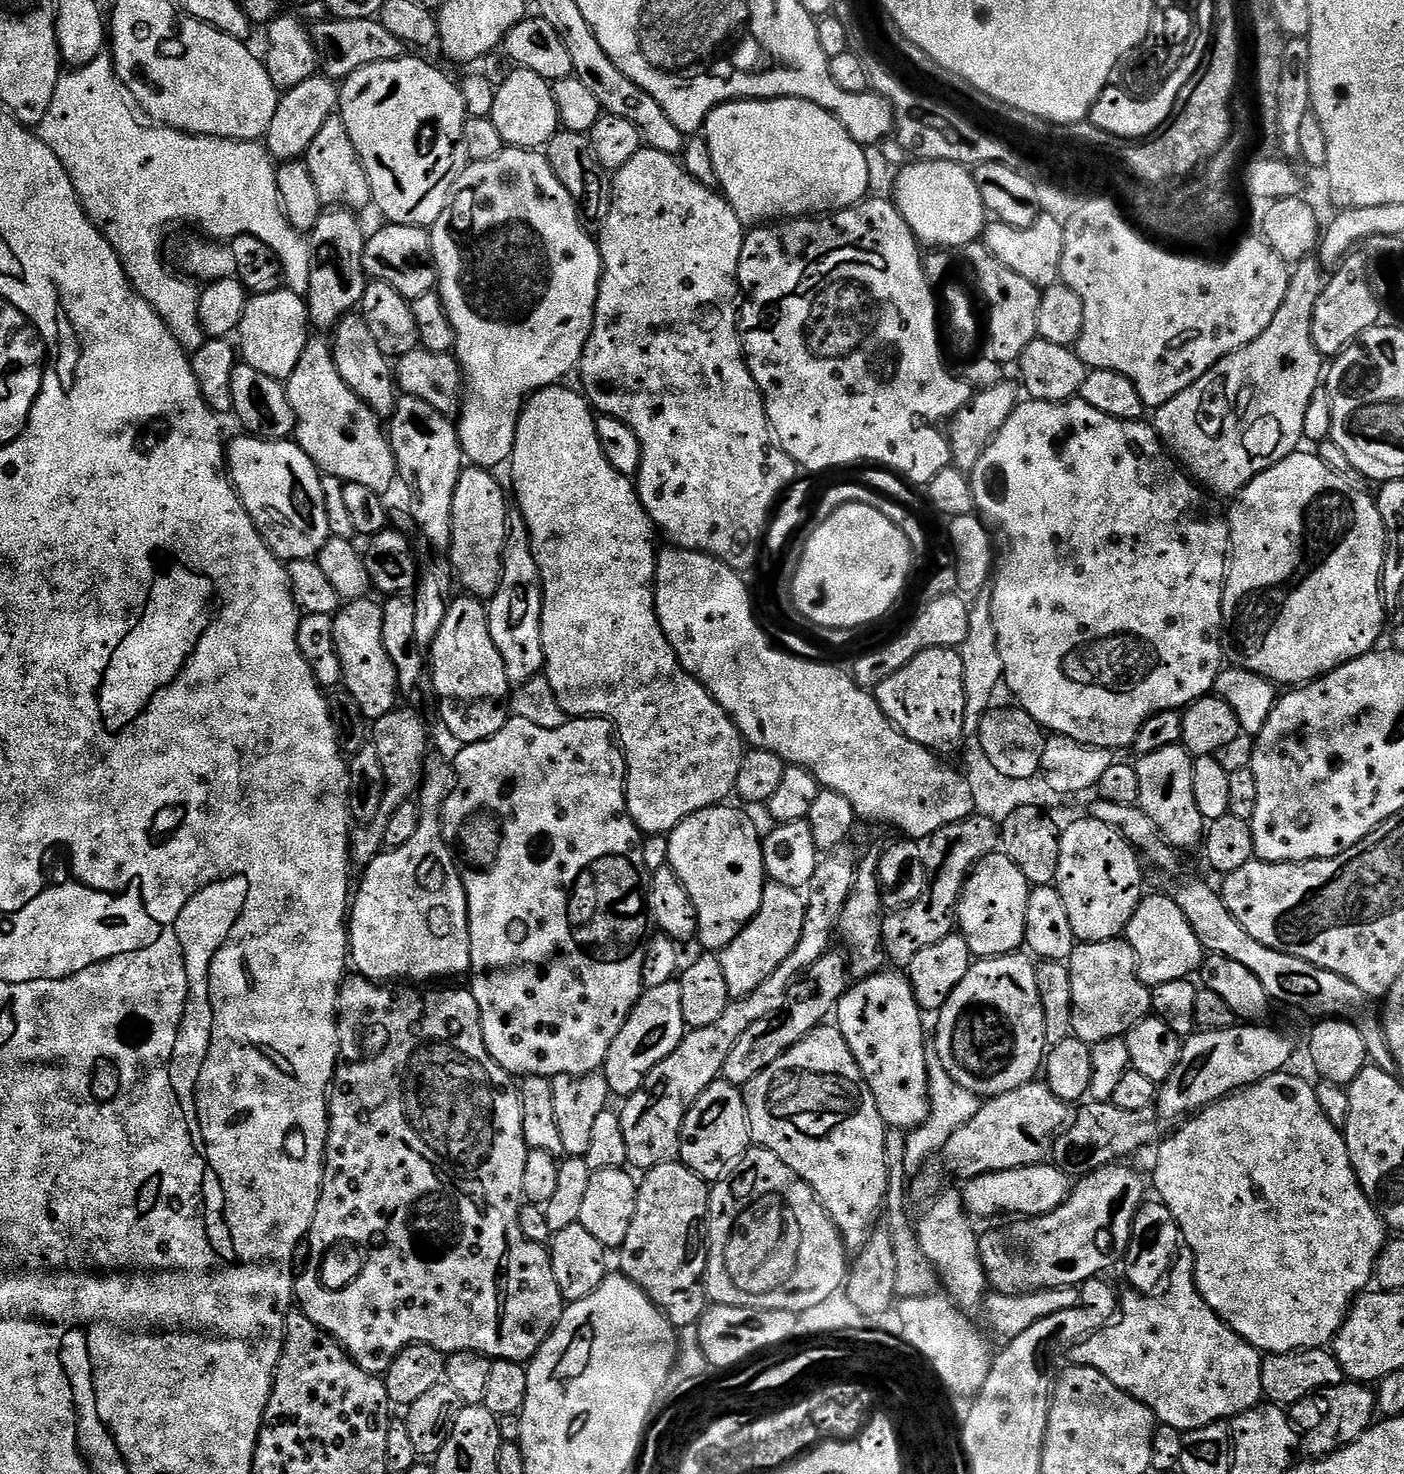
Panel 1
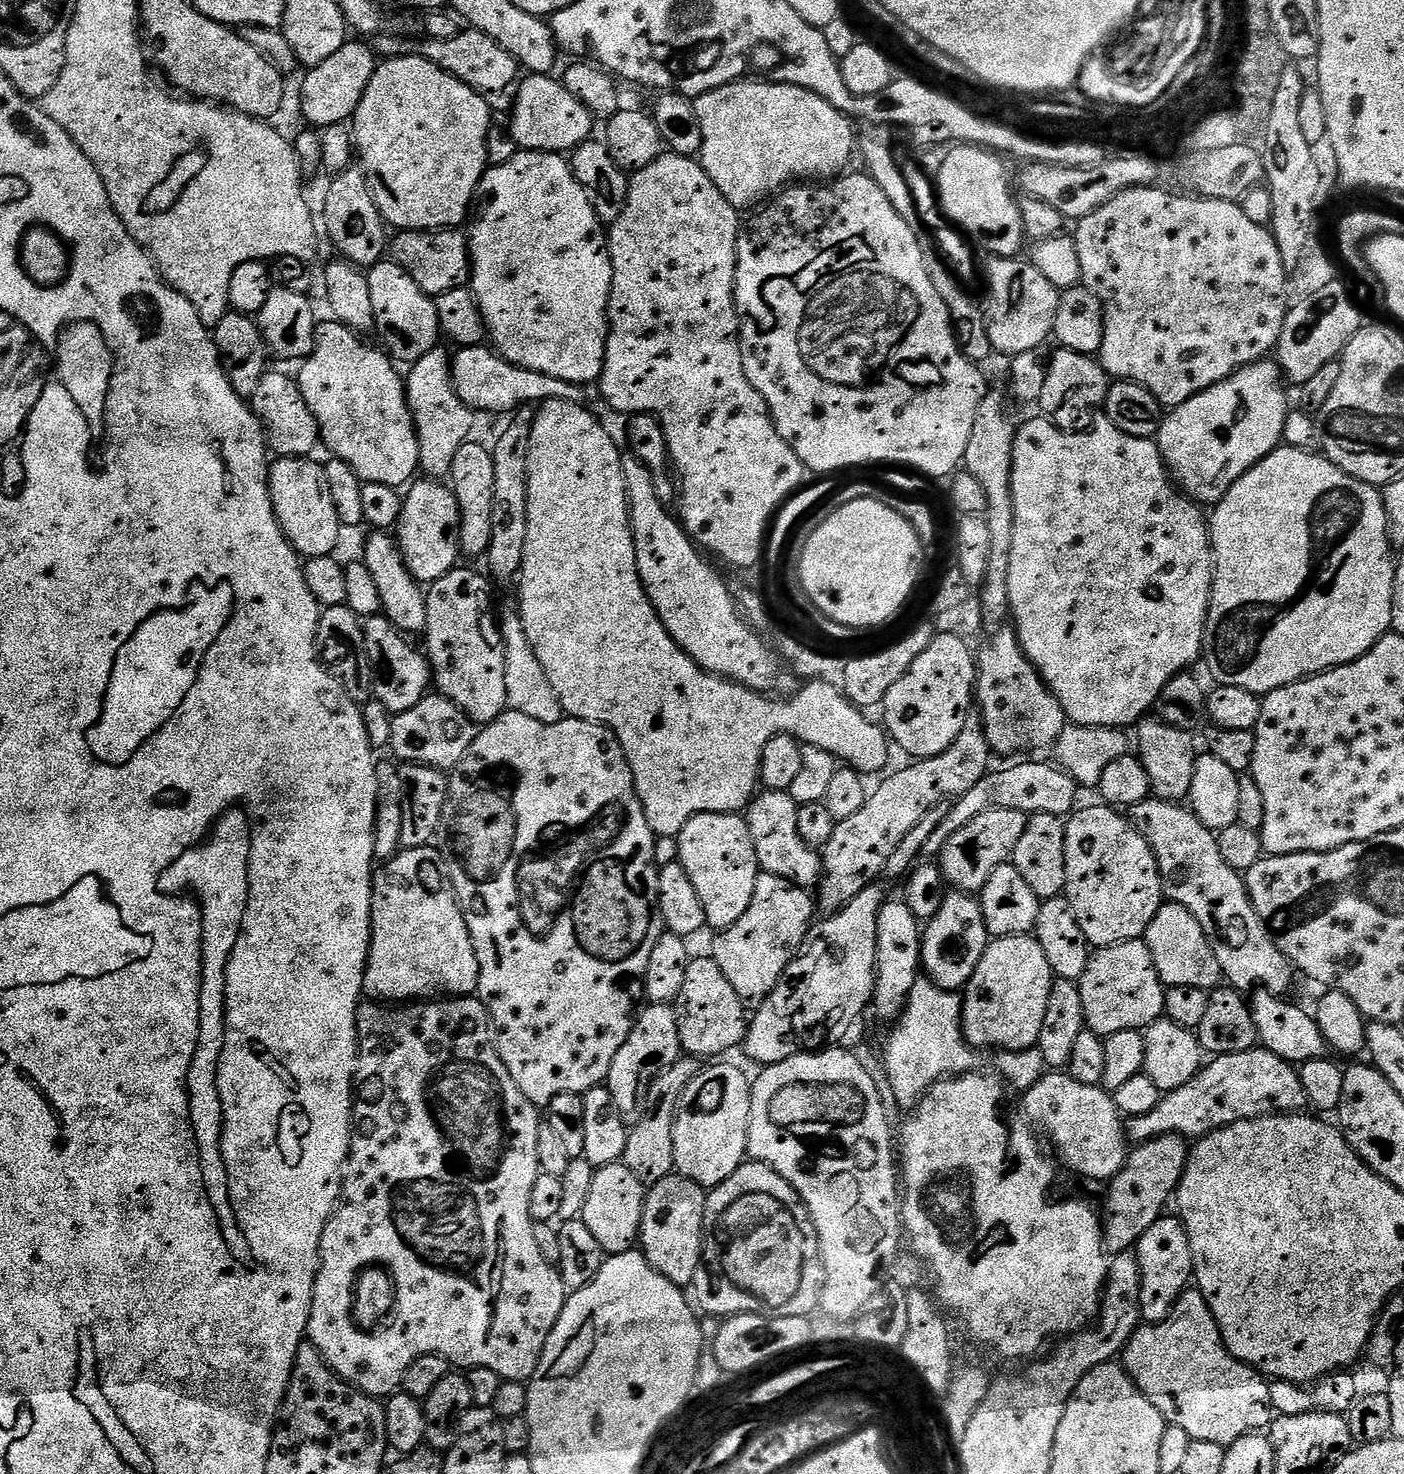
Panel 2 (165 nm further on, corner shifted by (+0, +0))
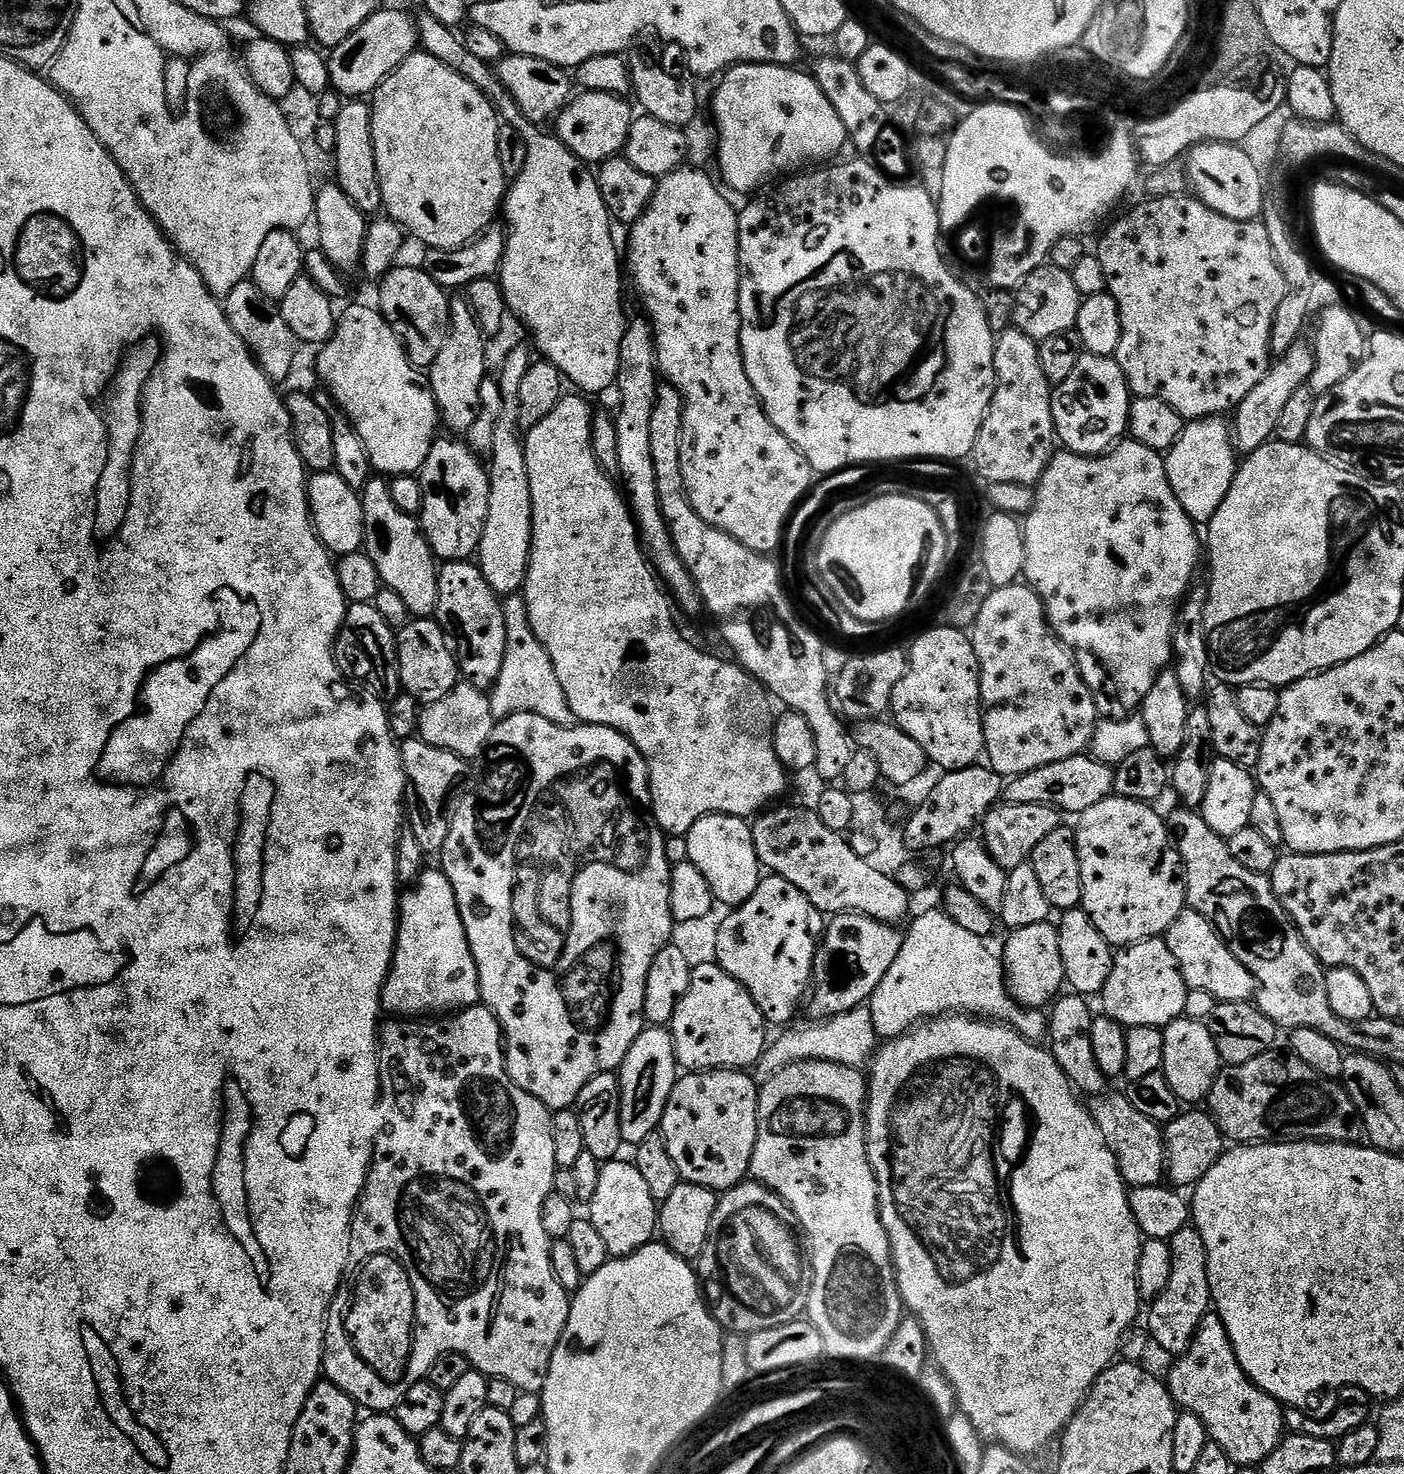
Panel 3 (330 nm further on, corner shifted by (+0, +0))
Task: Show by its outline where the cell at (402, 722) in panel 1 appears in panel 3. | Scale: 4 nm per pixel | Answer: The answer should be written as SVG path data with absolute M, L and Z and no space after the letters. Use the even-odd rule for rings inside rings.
M457 682L446 698L438 698L438 702L421 707L419 739L430 746L438 746L438 750L450 750L450 754L458 754L469 762L475 761L475 756L483 757L492 727L498 723L490 710L488 697L487 691L467 682Z

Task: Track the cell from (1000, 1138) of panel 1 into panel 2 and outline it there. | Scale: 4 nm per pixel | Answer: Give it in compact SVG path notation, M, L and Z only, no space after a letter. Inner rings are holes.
M1048 1070L1041 1080L1023 1093L1024 1108L1028 1111L1027 1119L1046 1137L1047 1143L1056 1147L1055 1155L1060 1155L1059 1163L1077 1172L1084 1180L1097 1182L1110 1182L1122 1170L1122 1166L1128 1161L1130 1141L1126 1131L1125 1117L1116 1109L1113 1093L1108 1092L1099 1084L1087 1084L1078 1082L1073 1076L1064 1070Z

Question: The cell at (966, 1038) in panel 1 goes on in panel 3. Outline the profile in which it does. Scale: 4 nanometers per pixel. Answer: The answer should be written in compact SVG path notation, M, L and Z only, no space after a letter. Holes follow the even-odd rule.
M1045 922L1038 926L1022 926L1009 936L1012 937L1005 942L1004 952L1002 951L1008 991L1018 1003L1028 1008L1043 1009L1051 1005L1061 995L1066 984L1062 970L1062 950L1058 946L1057 925Z

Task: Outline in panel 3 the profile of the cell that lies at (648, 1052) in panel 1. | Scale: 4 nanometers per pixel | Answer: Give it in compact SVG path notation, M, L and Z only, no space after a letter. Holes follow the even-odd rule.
M648 1026L638 1034L634 1046L630 1046L630 1054L621 1062L618 1069L620 1078L620 1101L622 1102L622 1138L625 1145L635 1146L641 1144L646 1138L657 1135L660 1123L666 1110L666 1102L670 1102L670 1094L674 1090L678 1079L678 1065L676 1051L672 1041L672 1033L664 1026Z

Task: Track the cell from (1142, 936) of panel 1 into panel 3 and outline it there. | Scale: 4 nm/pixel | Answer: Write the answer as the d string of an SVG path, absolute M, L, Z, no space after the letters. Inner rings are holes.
M1185 907L1162 938L1170 946L1170 954L1174 954L1178 961L1182 978L1189 988L1206 990L1206 994L1214 994L1218 1002L1248 1002L1255 997L1257 987L1254 974L1250 974L1250 970L1246 970L1246 966L1234 958L1220 931L1202 914Z

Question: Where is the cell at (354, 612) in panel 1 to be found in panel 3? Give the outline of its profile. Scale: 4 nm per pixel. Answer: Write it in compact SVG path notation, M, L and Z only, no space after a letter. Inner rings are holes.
M412 618L403 628L396 632L396 657L400 667L400 683L403 691L413 696L421 706L438 702L438 698L446 698L450 690L461 679L460 666L456 662L456 650L443 626L435 618Z

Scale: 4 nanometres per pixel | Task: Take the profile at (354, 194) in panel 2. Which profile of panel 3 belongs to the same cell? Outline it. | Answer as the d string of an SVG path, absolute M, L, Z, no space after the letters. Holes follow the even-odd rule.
M348 98L343 101L334 126L334 180L341 190L366 214L376 214L382 208L382 190L378 182L378 162L374 158L372 141L372 110L364 98Z

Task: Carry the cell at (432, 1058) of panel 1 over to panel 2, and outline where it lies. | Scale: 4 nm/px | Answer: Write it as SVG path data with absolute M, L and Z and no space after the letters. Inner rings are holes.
M436 998L431 1002L412 1002L407 1006L364 1002L356 1015L356 1029L360 1035L360 1056L356 1059L355 1087L358 1091L352 1109L352 1150L348 1154L342 1199L322 1234L320 1269L314 1282L307 1339L319 1350L337 1376L341 1376L346 1384L353 1384L366 1396L387 1398L396 1395L404 1387L406 1370L410 1370L410 1366L414 1366L414 1362L426 1354L444 1356L449 1365L456 1367L457 1364L460 1370L494 1370L494 1374L498 1374L504 1382L531 1381L546 1350L546 1342L570 1295L569 1289L564 1287L559 1267L547 1260L542 1250L538 1250L538 1241L534 1238L534 1221L530 1214L530 1194L541 1173L538 1154L541 1113L539 1116L536 1113L539 1112L537 1105L531 1104L526 1094L518 1090L514 1078L510 1078L506 1066L500 1060L491 1019L479 998ZM374 1267L391 1273L396 1302L390 1319L383 1327L379 1330L365 1330L353 1316L353 1300L357 1280L364 1271Z

